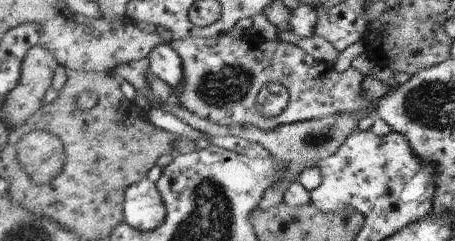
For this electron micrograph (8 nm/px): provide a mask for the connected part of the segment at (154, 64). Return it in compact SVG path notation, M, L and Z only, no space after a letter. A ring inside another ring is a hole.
M171 42L158 46L151 52L151 72L167 82L172 92L179 90L185 84L185 68L183 68L183 57Z

